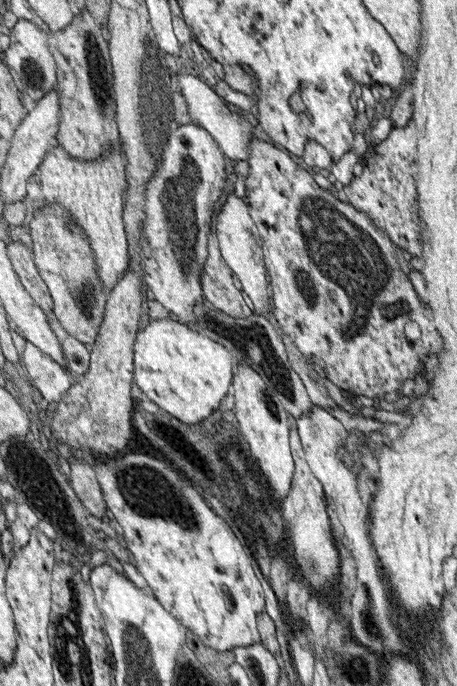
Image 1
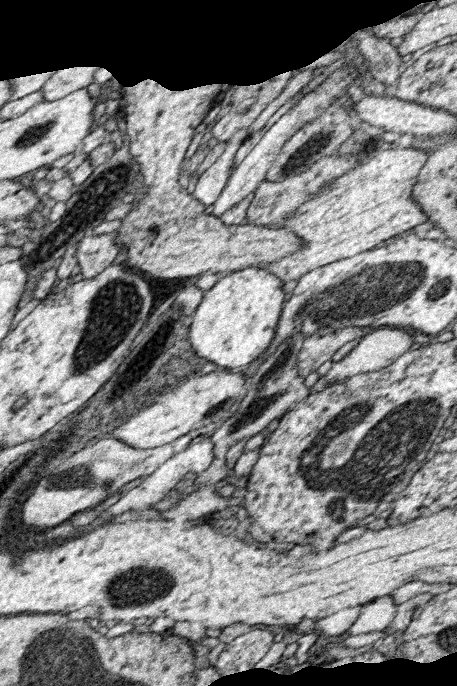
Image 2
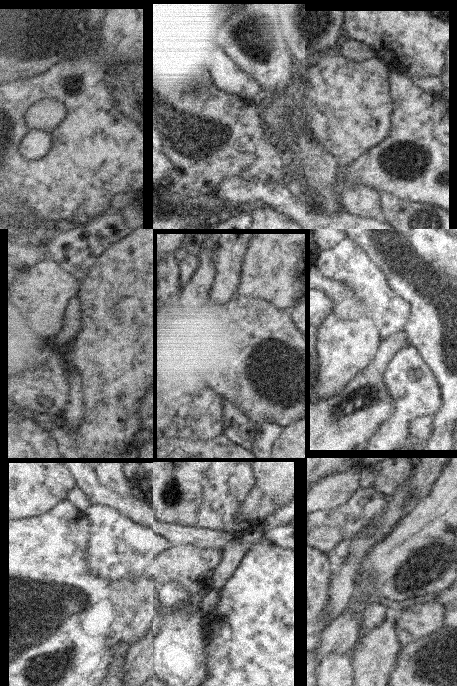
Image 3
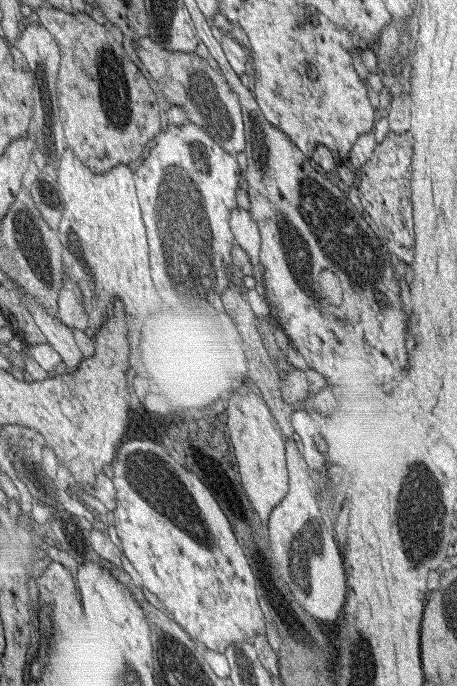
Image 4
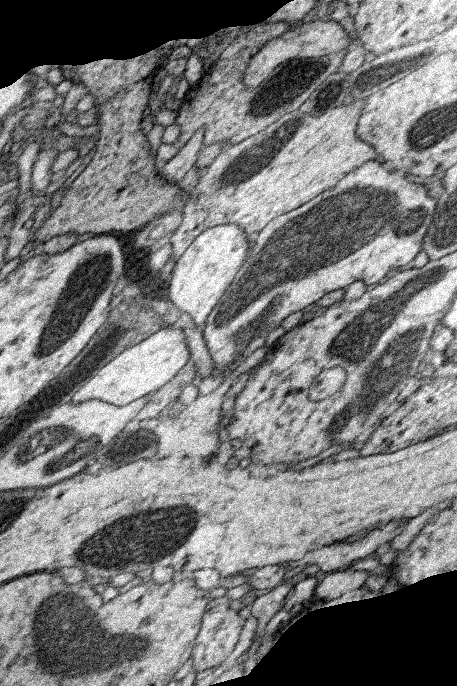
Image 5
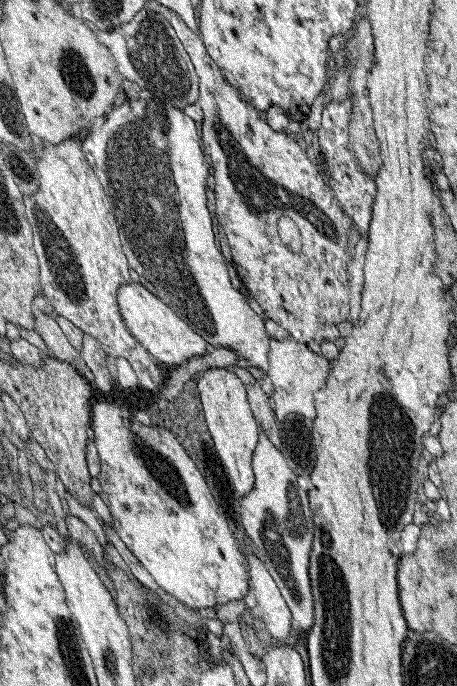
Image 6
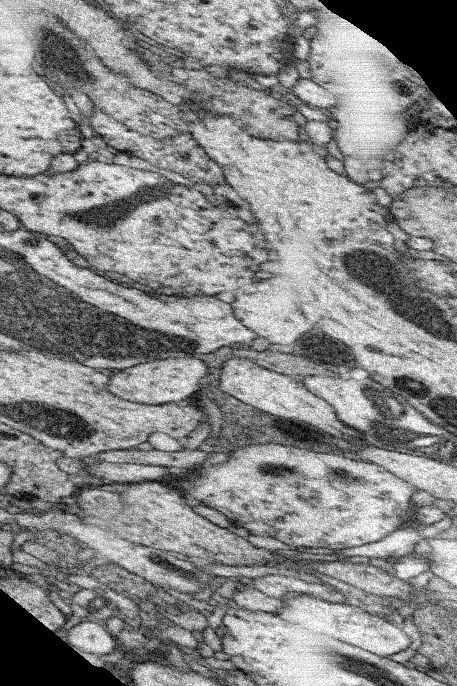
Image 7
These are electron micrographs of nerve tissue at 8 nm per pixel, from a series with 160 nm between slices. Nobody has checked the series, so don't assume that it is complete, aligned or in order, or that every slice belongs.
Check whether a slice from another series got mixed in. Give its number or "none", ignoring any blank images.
3

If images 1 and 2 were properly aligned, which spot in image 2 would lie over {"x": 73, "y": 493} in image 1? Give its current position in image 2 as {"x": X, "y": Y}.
{"x": 95, "y": 241}

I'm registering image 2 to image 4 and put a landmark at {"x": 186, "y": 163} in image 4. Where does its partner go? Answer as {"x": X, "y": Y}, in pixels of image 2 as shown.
{"x": 434, "y": 269}

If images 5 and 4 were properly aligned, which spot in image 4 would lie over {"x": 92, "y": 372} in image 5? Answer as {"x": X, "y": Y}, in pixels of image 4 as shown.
{"x": 238, "y": 500}

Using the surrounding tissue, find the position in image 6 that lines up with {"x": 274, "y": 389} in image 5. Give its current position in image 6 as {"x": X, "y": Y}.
{"x": 292, "y": 294}

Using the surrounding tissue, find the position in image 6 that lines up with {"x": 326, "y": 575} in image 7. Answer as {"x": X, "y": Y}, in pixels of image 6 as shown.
{"x": 115, "y": 579}

